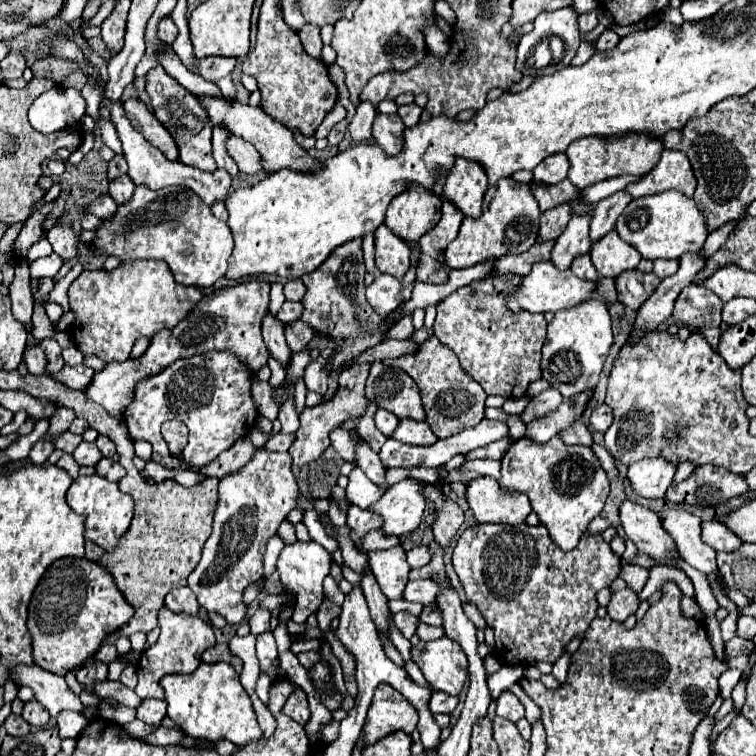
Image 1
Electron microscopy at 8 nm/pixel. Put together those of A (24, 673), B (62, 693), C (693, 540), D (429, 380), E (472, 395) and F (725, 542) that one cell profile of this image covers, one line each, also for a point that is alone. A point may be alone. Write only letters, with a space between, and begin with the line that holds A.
A B
C
D E
F

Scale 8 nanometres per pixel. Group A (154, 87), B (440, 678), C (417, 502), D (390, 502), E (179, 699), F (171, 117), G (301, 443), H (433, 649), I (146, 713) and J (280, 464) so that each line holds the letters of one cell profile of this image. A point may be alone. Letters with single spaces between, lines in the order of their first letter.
A F
B H
C D
E
G
I
J

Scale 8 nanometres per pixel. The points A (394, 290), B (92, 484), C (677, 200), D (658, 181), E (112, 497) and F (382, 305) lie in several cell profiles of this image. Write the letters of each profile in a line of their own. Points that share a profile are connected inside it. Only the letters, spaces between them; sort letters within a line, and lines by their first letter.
A F
B E
C
D

